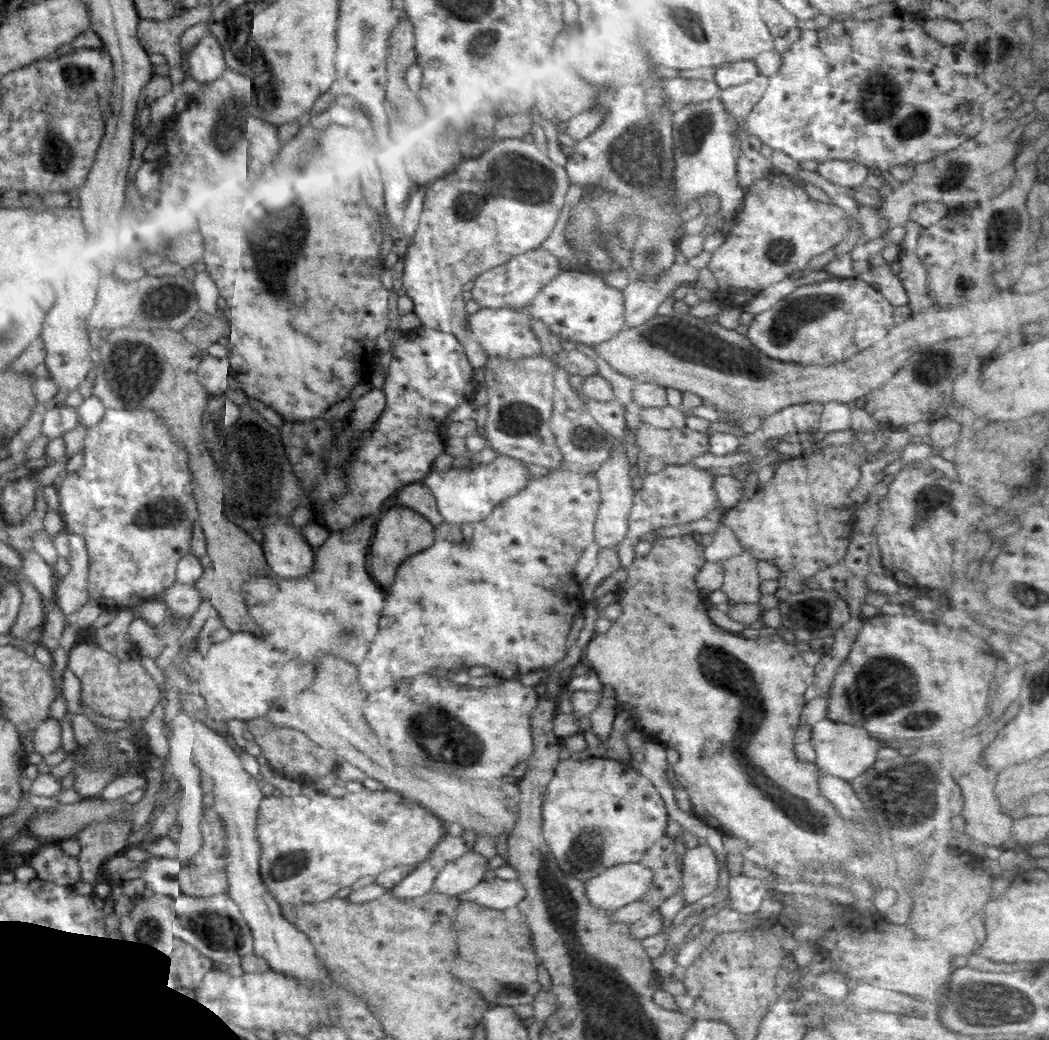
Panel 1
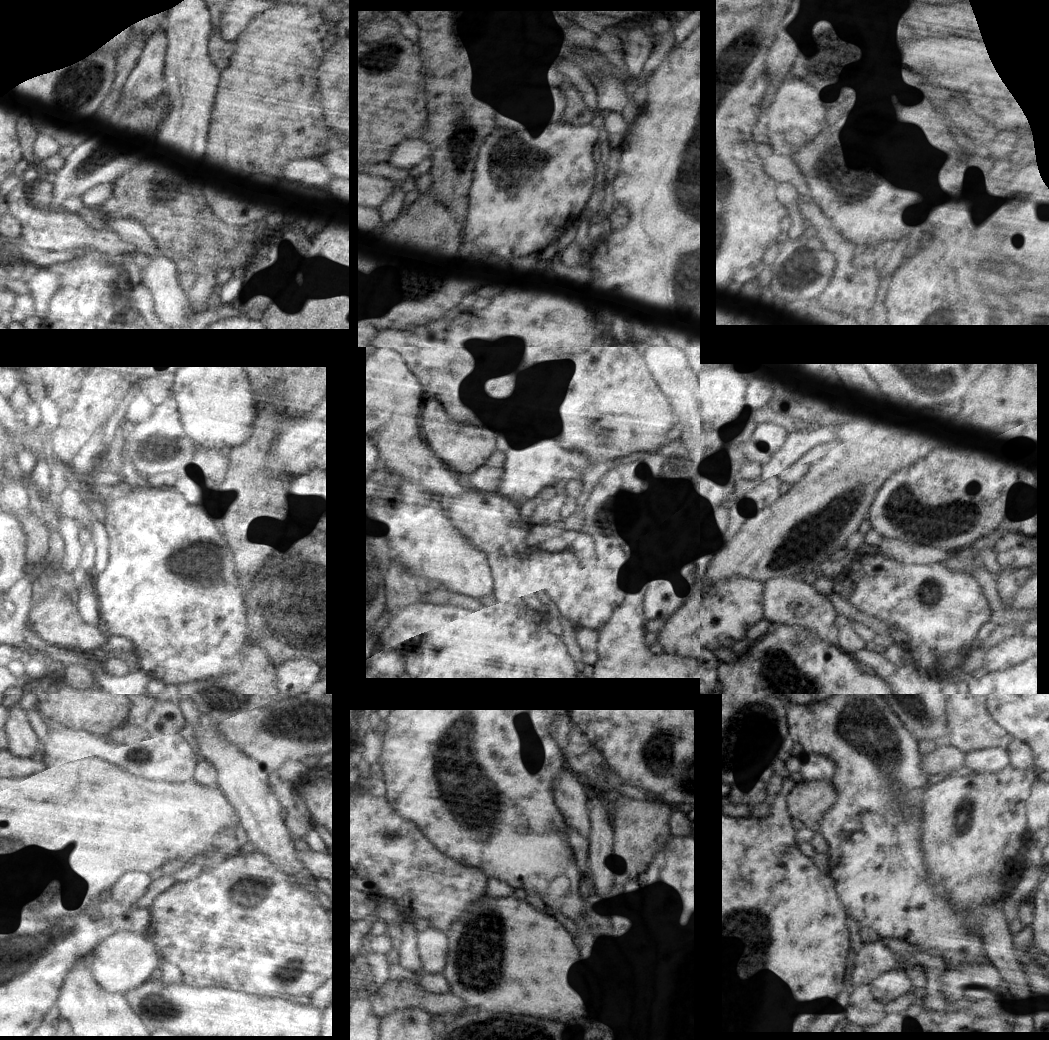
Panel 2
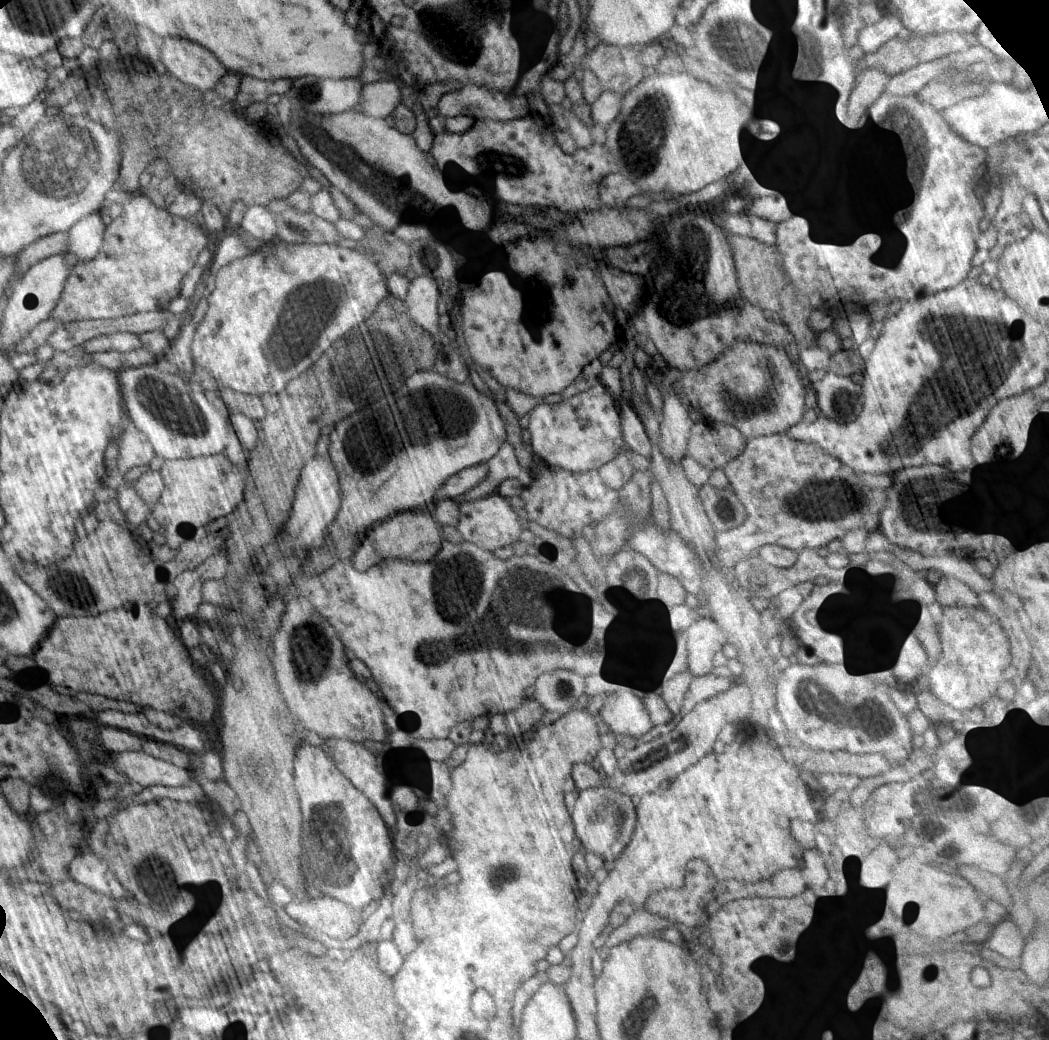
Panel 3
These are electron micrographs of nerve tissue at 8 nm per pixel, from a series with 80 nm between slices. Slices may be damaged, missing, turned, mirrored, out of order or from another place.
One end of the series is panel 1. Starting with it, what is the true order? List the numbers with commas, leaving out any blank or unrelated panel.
1, 2, 3

